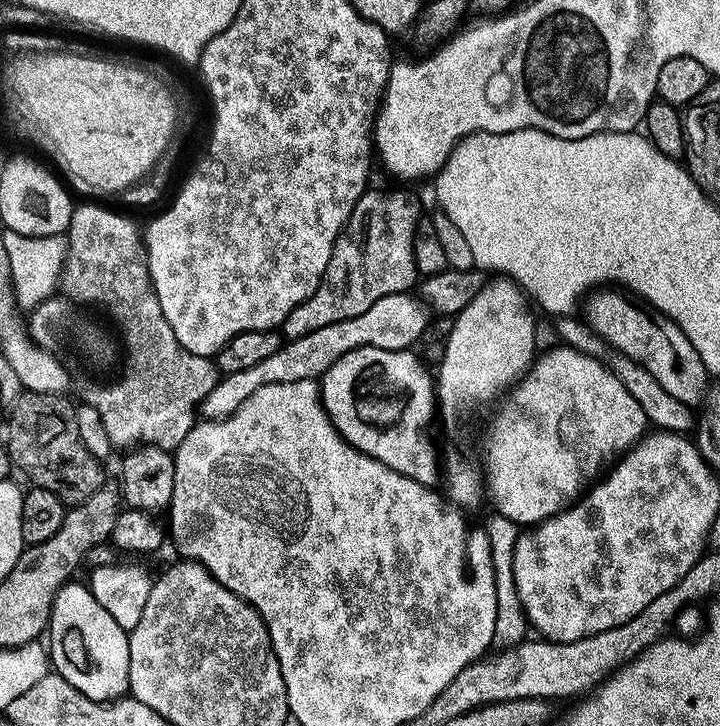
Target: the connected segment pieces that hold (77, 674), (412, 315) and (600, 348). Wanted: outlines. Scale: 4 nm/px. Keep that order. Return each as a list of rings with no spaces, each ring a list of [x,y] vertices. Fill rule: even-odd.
[[[65,582],[52,601],[52,615],[46,629],[46,649],[55,675],[71,680],[75,688],[92,700],[107,702],[128,692],[128,632],[114,622],[114,618],[94,598],[87,587]]]
[[[399,292],[390,294],[386,298],[378,298],[378,302],[374,302],[374,306],[370,306],[370,310],[362,310],[362,314],[358,314],[354,318],[346,318],[342,322],[330,322],[330,326],[322,326],[322,330],[314,330],[310,334],[299,336],[297,340],[281,343],[280,349],[274,354],[270,354],[270,358],[262,358],[262,362],[258,362],[246,370],[238,370],[238,374],[225,375],[205,398],[202,405],[203,415],[208,418],[228,416],[234,410],[238,410],[238,406],[242,406],[242,402],[246,402],[246,398],[250,398],[250,394],[254,394],[254,390],[258,390],[262,386],[270,386],[274,382],[302,382],[323,377],[324,373],[330,370],[330,366],[334,366],[334,362],[338,362],[338,358],[342,358],[342,354],[346,354],[350,350],[381,348],[382,350],[403,352],[411,349],[412,343],[416,344],[421,339],[430,319],[428,305],[424,303],[423,299],[413,296],[408,292]]]
[[[569,314],[559,317],[554,324],[559,339],[567,347],[576,348],[578,351],[586,353],[587,356],[606,357],[608,367],[619,377],[626,388],[630,390],[630,394],[634,394],[634,398],[638,398],[638,402],[646,414],[649,425],[667,432],[679,432],[681,434],[691,433],[691,428],[693,431],[693,409],[689,405],[684,404],[678,398],[674,398],[674,394],[670,394],[670,390],[666,390],[666,386],[662,386],[662,382],[658,382],[658,378],[654,378],[654,374],[650,374],[650,370],[646,370],[640,364],[635,364],[631,358],[623,356],[621,352],[610,351],[609,345],[588,323],[583,319],[575,320],[576,318],[575,315]],[[607,352],[610,353],[609,356],[606,355]]]

